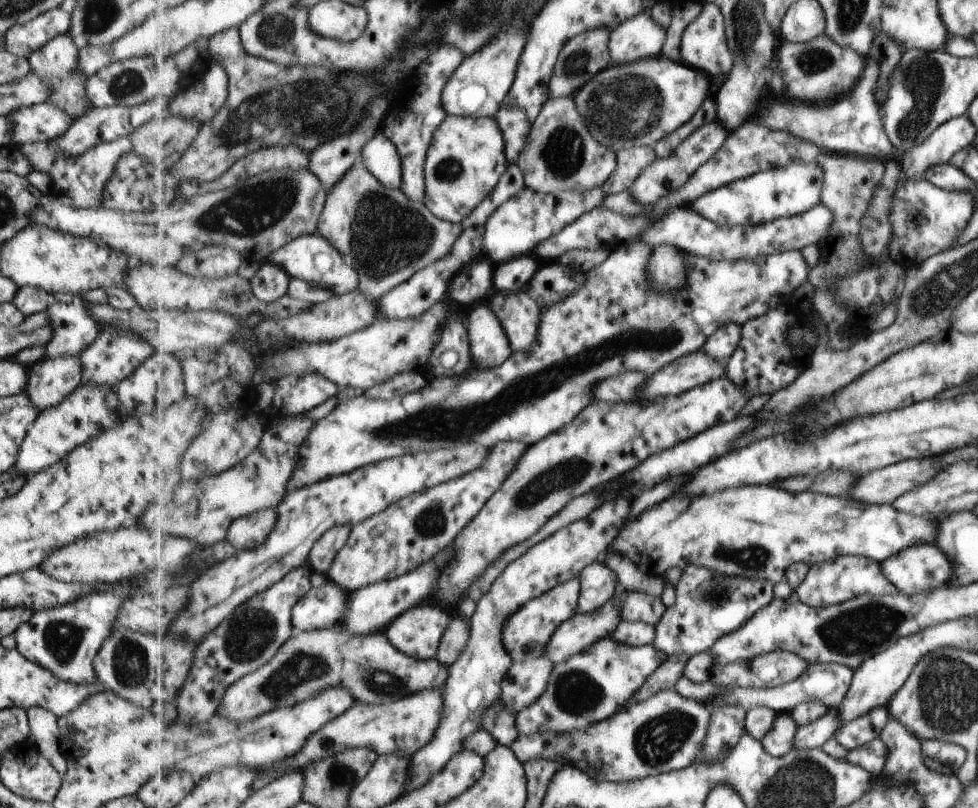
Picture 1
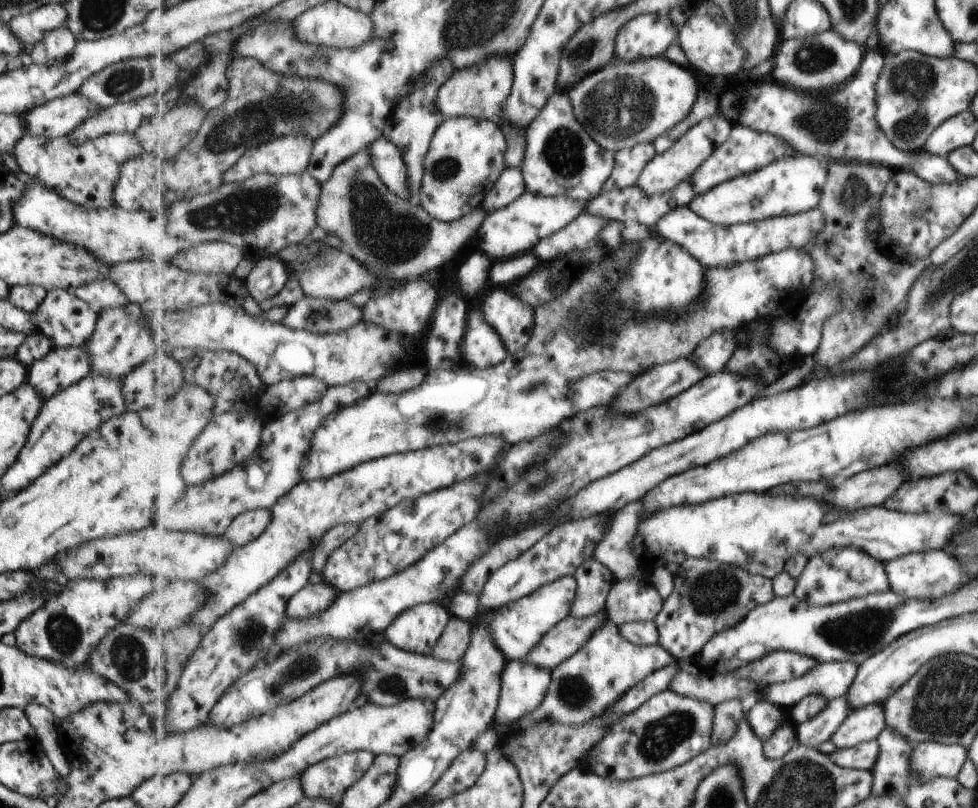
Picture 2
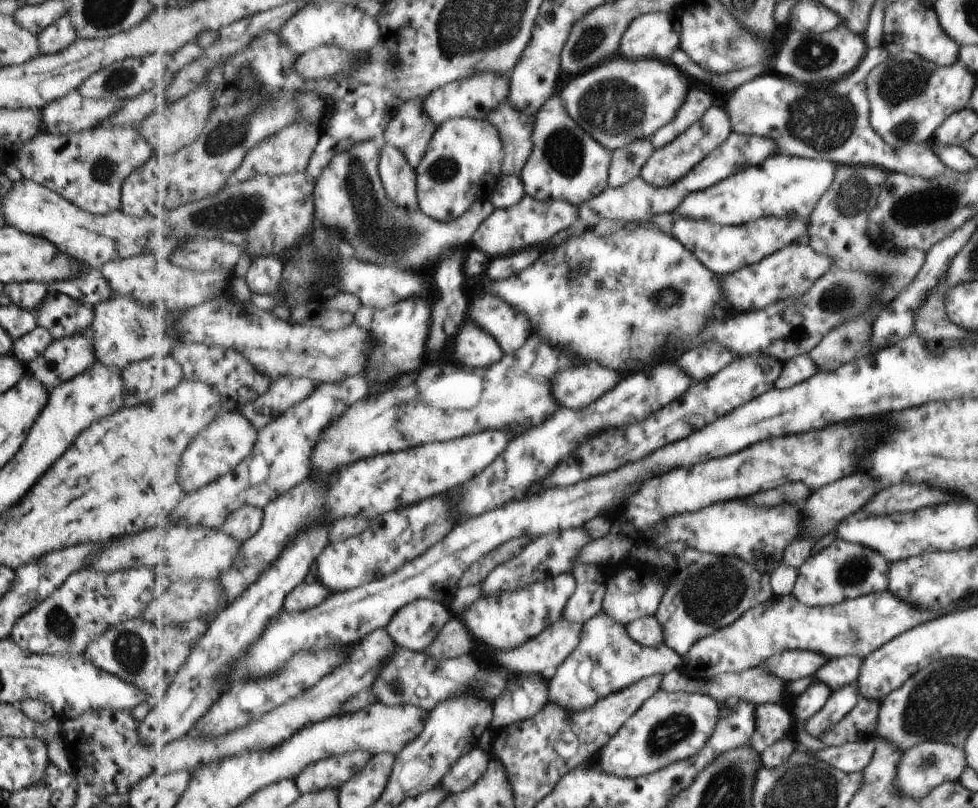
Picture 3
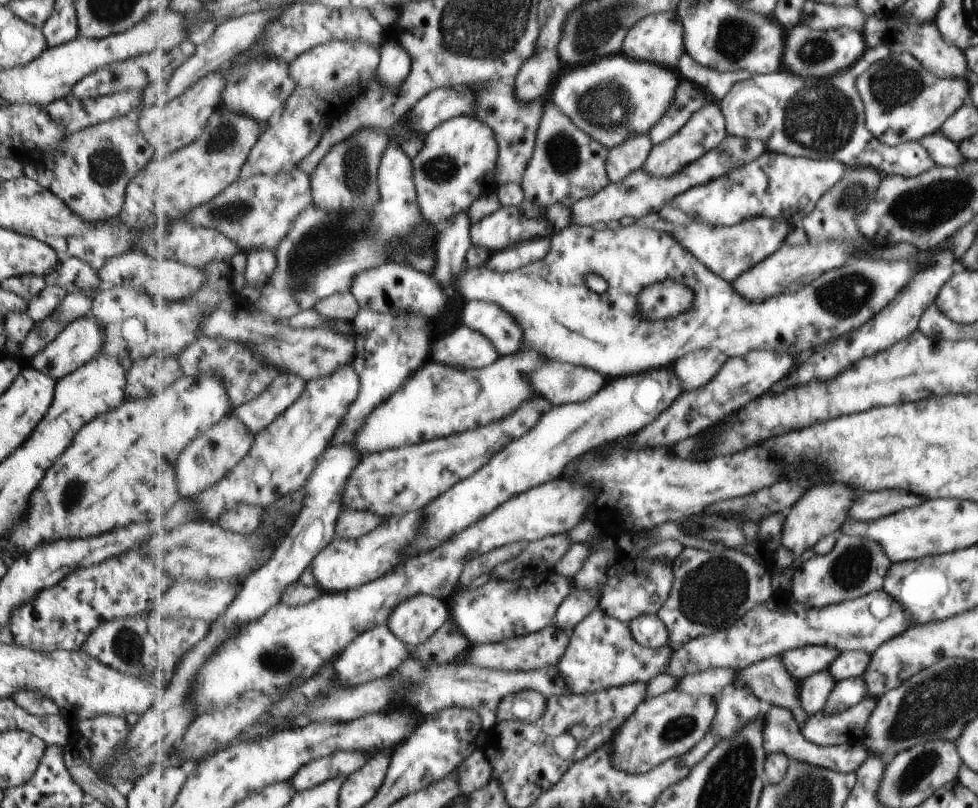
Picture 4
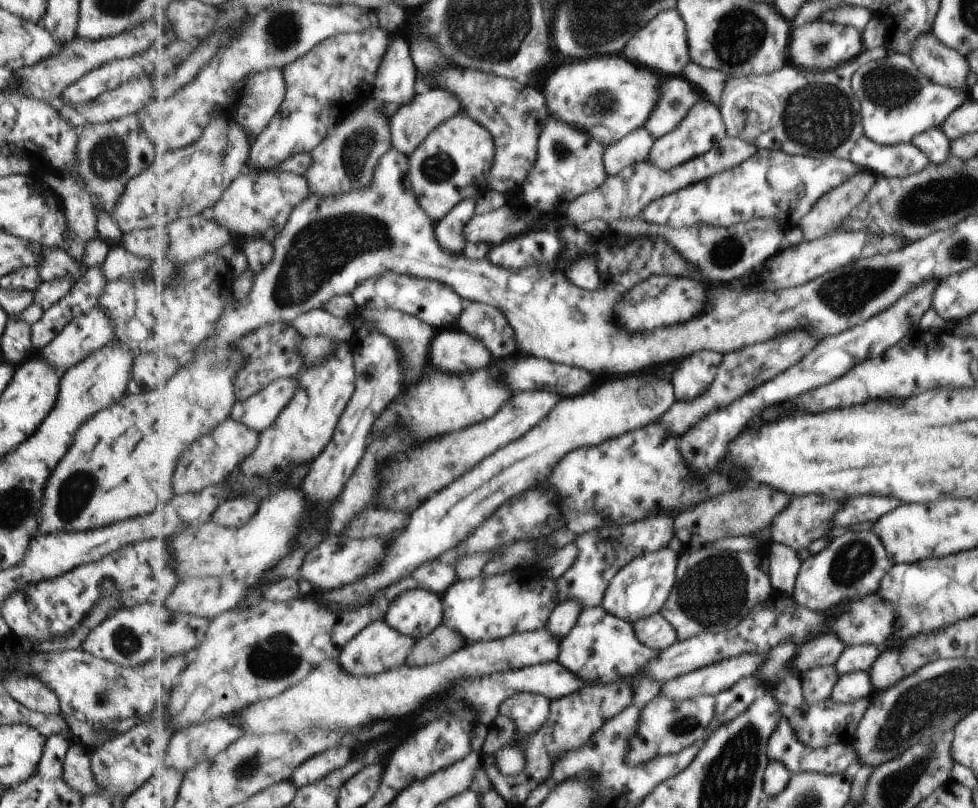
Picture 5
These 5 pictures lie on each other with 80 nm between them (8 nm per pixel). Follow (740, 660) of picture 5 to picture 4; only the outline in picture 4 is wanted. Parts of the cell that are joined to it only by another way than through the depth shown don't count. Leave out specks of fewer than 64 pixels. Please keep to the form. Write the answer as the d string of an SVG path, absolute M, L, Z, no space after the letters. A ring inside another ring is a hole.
M712 668L696 675L686 675L676 690L683 691L687 696L706 694L717 699L726 686L735 684L738 672L735 669Z

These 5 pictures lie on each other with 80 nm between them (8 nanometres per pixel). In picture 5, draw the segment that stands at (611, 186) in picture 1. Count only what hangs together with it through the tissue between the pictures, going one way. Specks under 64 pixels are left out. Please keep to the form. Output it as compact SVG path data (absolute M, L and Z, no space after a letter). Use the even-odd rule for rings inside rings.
M643 127L634 130L614 145L606 147L604 165L609 176L617 176L634 164L647 162L655 141L649 130Z

